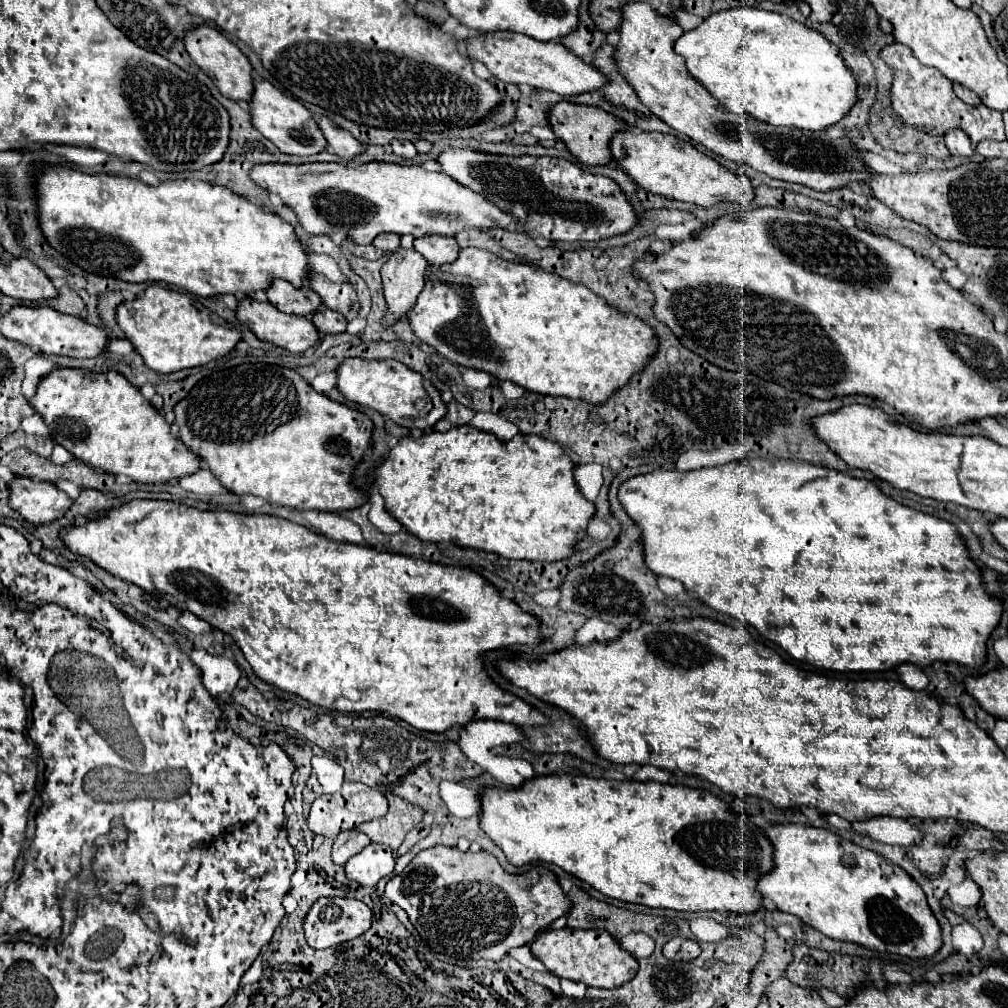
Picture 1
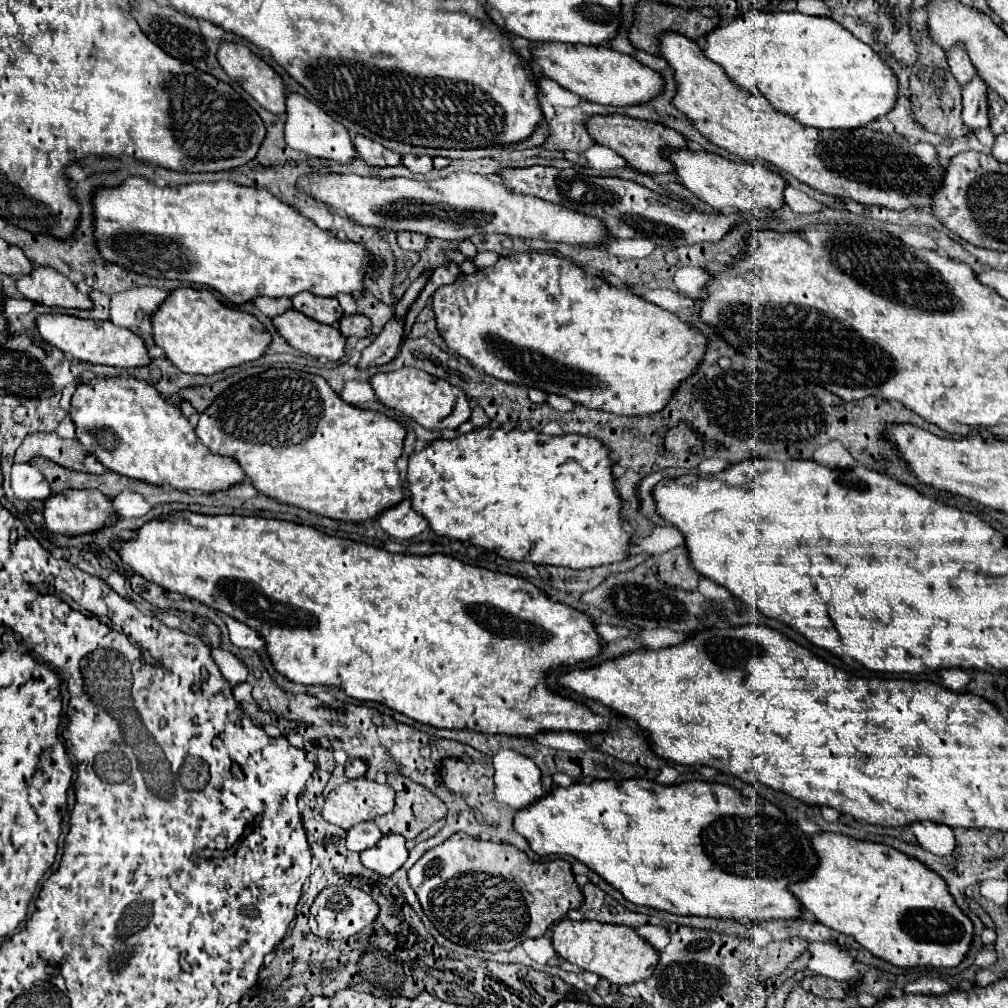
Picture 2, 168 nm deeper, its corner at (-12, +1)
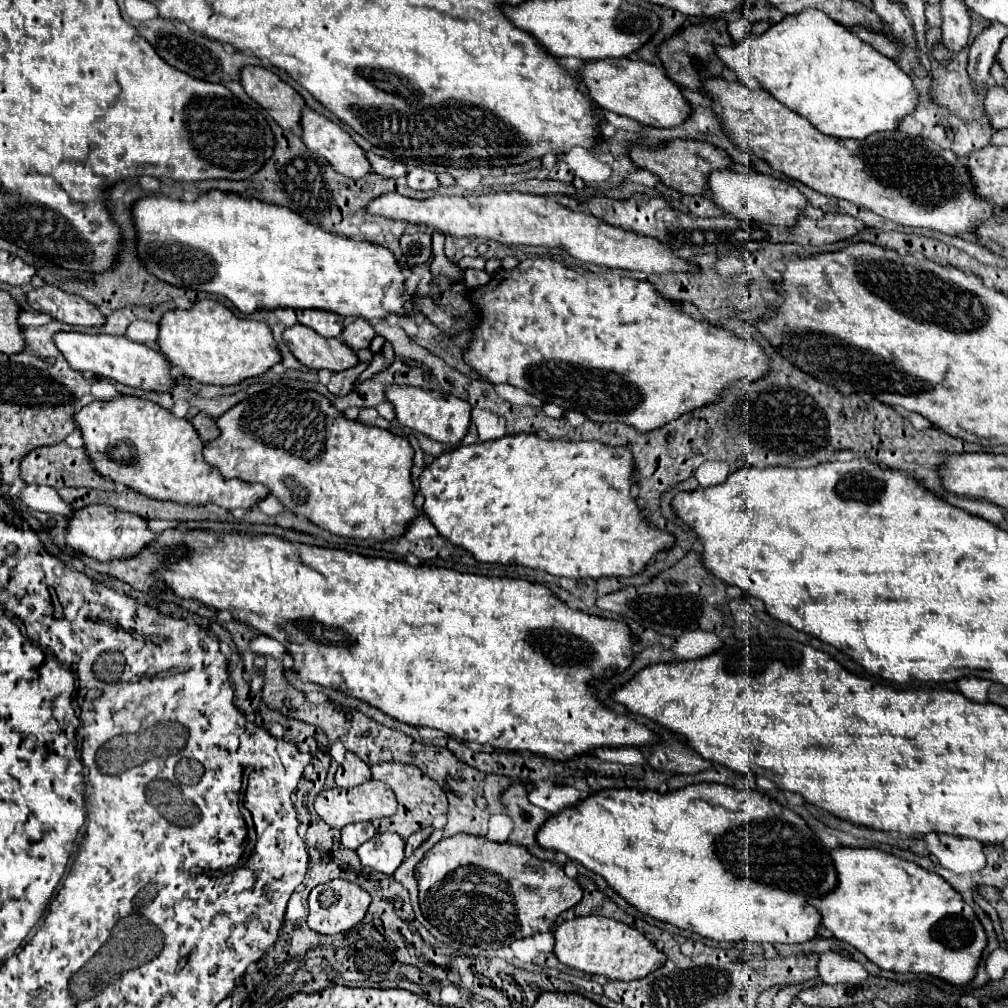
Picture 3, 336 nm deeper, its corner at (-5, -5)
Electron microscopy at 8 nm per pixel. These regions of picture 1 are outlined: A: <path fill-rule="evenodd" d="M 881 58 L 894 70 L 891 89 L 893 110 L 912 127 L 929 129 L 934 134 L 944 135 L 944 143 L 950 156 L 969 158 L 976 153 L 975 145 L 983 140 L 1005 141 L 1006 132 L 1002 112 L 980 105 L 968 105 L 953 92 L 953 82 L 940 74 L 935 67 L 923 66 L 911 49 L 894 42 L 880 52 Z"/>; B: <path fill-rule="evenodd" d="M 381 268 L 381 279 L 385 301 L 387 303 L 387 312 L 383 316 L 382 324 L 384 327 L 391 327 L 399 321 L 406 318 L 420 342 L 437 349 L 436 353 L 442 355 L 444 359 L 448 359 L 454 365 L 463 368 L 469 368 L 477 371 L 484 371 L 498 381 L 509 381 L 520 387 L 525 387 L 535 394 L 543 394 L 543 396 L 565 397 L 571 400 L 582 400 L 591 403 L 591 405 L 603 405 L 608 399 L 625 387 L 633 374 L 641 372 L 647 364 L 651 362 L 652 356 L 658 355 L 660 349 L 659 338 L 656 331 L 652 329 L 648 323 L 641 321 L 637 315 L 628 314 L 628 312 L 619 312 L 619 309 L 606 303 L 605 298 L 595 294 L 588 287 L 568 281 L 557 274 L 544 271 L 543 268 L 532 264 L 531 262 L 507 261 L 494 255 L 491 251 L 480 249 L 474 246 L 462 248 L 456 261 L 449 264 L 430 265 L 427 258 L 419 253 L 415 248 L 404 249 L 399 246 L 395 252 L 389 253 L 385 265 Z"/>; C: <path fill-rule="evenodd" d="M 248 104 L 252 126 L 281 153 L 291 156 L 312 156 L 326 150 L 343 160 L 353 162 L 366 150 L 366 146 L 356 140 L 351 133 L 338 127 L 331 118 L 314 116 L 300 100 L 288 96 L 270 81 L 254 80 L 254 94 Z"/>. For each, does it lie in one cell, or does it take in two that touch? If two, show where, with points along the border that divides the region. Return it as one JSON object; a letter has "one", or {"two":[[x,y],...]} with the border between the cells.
{"A":{"two":[[943,134],[949,129],[959,127],[974,145]]},"B":{"two":[[430,265],[425,271],[422,288],[416,296],[415,303],[405,315],[406,317]]},"C":{"two":[[318,117],[317,124],[326,141],[326,149]]}}

